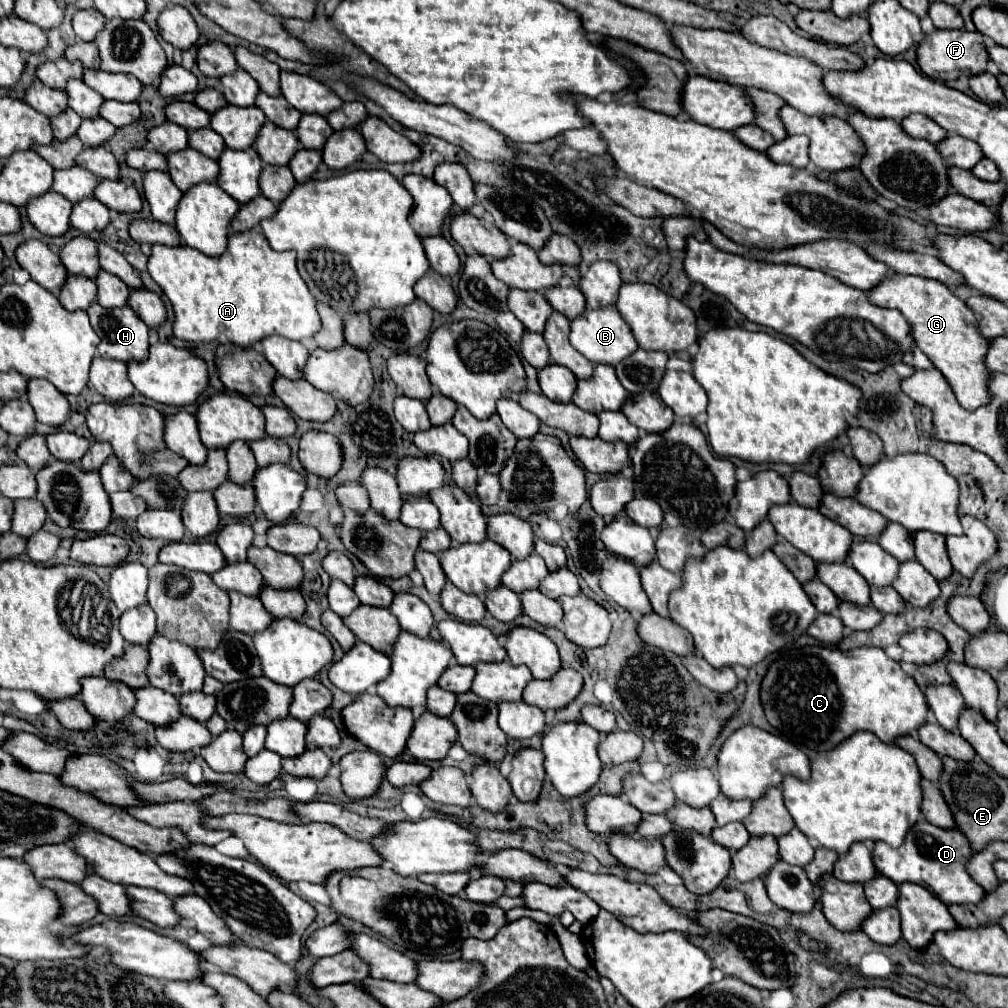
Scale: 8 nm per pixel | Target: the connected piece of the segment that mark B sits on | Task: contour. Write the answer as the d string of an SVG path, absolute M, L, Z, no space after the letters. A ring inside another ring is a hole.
M609 306L607 310L585 310L579 318L571 320L571 344L593 364L609 364L617 366L621 360L625 360L629 354L633 354L639 344L629 330L629 324L621 318L615 306Z

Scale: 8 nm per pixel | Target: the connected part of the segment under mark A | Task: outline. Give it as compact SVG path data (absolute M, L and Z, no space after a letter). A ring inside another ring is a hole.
M259 226L247 230L245 234L231 234L227 252L219 258L207 258L191 246L151 246L149 274L161 286L165 296L171 300L175 310L173 332L185 342L215 342L215 344L235 344L249 348L267 336L285 336L289 340L309 340L321 330L321 318L315 308L315 298L311 296L307 284L297 272L295 252L275 252Z

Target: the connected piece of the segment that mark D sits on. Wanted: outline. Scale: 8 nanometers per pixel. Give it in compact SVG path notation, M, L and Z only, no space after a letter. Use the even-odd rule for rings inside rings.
M921 820L913 830L909 830L905 842L899 848L885 846L885 842L875 842L873 864L879 874L893 880L897 886L913 882L935 894L947 906L951 904L981 904L987 892L971 878L967 864L973 856L969 838L959 830L941 830L925 820Z

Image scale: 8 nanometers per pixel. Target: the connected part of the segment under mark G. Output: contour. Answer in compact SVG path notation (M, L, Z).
M891 272L867 292L867 300L871 304L883 308L897 308L903 312L905 320L911 326L911 338L915 340L915 346L921 348L921 352L933 362L933 366L947 378L959 404L965 410L975 410L989 402L987 380L991 372L983 364L983 356L987 352L987 338L977 332L975 314L967 308L963 300L949 292L943 282Z

